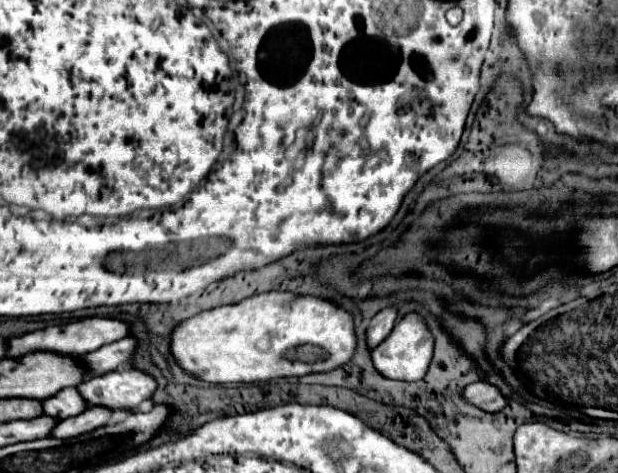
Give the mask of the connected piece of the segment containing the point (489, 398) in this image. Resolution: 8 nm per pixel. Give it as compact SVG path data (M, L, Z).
M477 381L467 385L463 397L487 413L497 413L507 405L507 397L487 381Z

